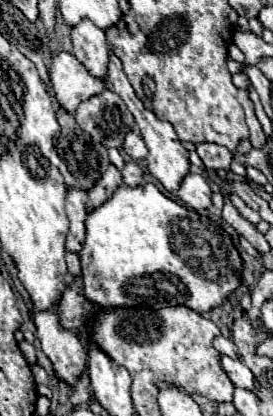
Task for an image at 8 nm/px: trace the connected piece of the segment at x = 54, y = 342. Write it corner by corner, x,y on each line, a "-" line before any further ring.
32,311
36,335
42,343
42,351
48,355
56,369
56,377
74,385
80,373
86,369
86,349
78,337
60,325
60,317
54,311

